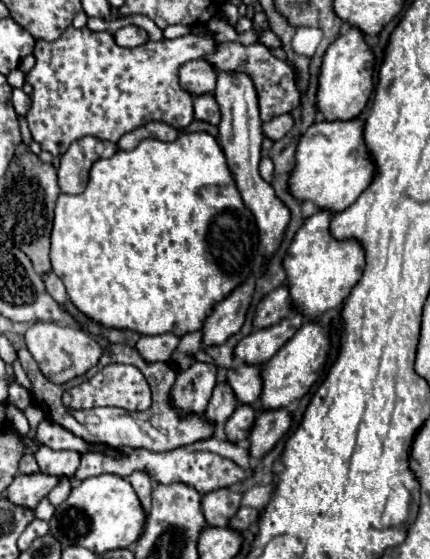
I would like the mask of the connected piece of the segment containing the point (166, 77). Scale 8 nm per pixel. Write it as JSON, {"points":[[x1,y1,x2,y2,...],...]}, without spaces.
{"points":[[68,26,64,34,54,42,36,40,34,46,36,66,26,76,26,82,30,82,34,88,30,96,32,108,26,116,32,138,42,144,42,150,52,152,54,156,62,156,74,140,80,140,84,136,118,142,122,134,132,132,148,122,164,122,176,130,186,128,194,118,194,108,192,108,194,96,182,90,178,80,178,70,182,64,190,60,214,54,218,44,220,42,216,40,216,34,210,32,208,28,204,32,186,34,174,40,162,40,162,42,148,40,146,44,136,48,118,46,112,32,92,32,88,28,78,30,74,26]]}

